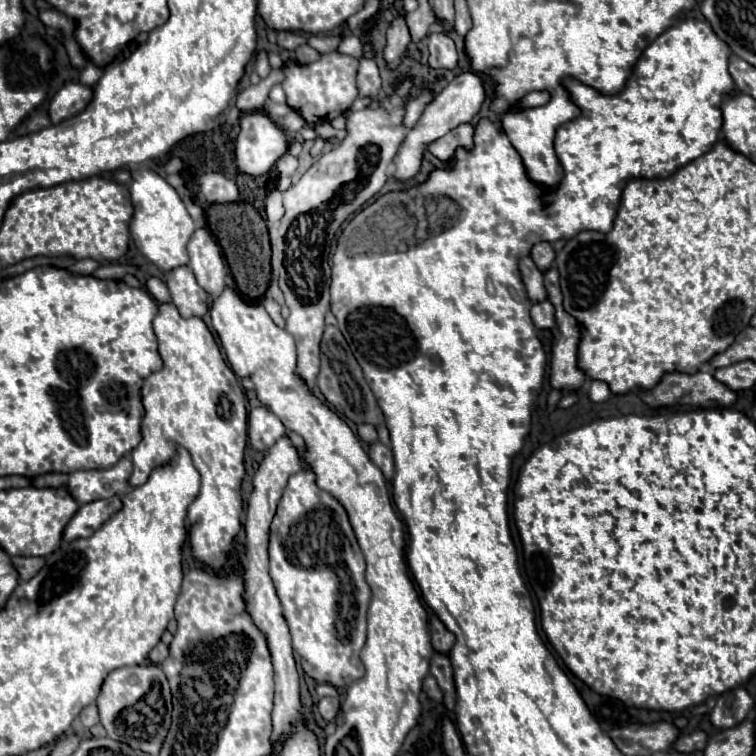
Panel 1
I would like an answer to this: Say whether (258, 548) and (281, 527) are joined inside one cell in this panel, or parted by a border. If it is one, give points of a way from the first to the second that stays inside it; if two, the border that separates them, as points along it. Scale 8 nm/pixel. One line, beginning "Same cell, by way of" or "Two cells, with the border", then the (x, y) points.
Two cells, with the border (280, 599), (269, 573), (268, 542), (270, 524), (274, 514), (276, 514), (276, 508), (282, 497), (282, 492), (290, 476), (294, 474)

